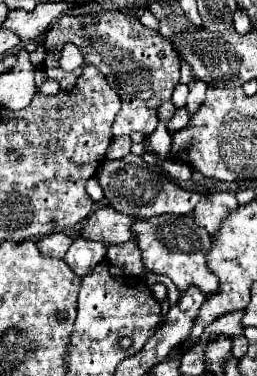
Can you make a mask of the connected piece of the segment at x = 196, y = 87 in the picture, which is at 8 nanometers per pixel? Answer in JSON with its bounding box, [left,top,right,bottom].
[186,81,208,117]

